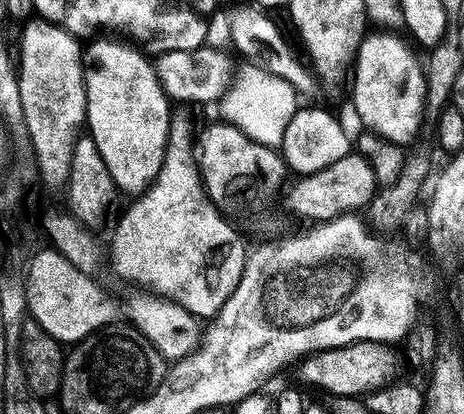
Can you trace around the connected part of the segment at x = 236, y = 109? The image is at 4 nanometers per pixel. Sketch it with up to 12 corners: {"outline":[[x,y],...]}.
{"outline":[[259,62],[235,68],[223,122],[279,149],[297,91]]}

